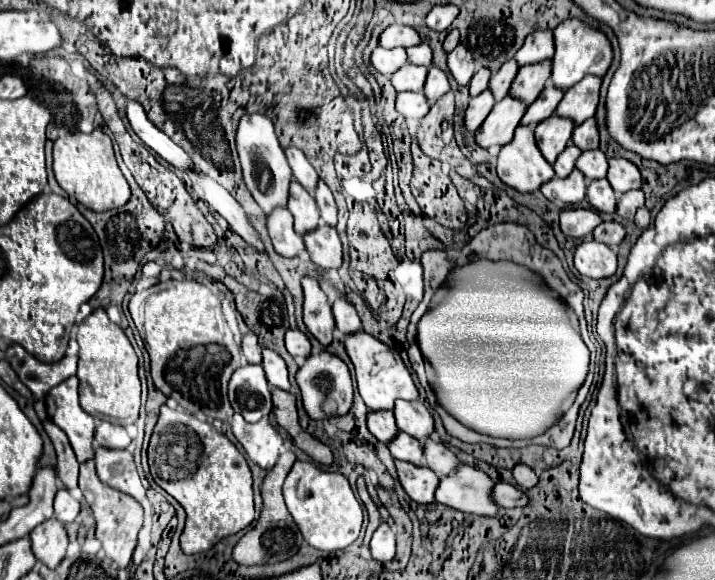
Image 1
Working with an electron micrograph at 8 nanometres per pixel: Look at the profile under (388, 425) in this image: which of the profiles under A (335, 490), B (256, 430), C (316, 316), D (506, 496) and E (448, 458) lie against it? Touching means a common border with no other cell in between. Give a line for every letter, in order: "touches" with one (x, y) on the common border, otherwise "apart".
A: apart
B: apart
C: apart
D: apart
E: apart

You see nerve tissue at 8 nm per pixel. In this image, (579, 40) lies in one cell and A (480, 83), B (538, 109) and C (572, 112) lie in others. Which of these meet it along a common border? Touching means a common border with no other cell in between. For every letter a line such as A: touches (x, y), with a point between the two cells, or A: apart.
A: apart
B: touches (556, 85)
C: touches (582, 79)

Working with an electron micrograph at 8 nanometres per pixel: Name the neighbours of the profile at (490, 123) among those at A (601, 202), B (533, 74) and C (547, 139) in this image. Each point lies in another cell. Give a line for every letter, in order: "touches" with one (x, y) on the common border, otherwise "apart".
A: apart
B: touches (519, 99)
C: apart

